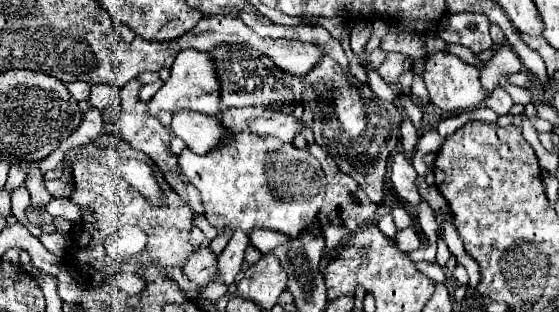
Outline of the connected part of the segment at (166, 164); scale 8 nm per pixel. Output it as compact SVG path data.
M136 79L128 81L122 89L120 89L120 99L122 99L122 105L124 105L124 111L122 111L122 119L120 119L120 135L138 151L144 151L156 165L158 169L162 171L166 183L172 187L172 191L180 193L180 189L186 189L182 185L188 185L186 177L182 175L180 171L180 165L178 165L178 157L170 151L170 131L166 127L160 125L160 121L156 117L148 117L146 115L146 103L138 101L138 87L140 83Z

